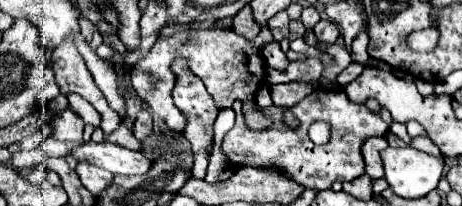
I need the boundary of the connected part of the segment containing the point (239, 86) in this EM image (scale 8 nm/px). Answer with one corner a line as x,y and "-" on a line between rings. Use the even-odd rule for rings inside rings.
261,26
259,38
255,40
247,40
245,36
239,36
233,28
209,28
209,30
183,30
183,32
175,32
171,36
161,36
148,54
131,70
131,82
135,92
147,102
149,110
153,114
157,114
159,118
165,120
169,130
175,132
183,132
185,128
185,120
183,114
179,112
179,108
173,106
171,100
171,92
173,86
177,82
175,72
169,70
175,58
185,58
189,62
189,70
203,80
207,92
213,96
215,104
219,111
225,108
231,108
235,100
239,99
243,106
243,114
245,114
245,124
251,130
263,130
271,126
271,120
265,116
263,110
257,108
257,92
261,88
261,84
265,82
265,64
261,64
261,70
253,70
249,64
249,56
259,56
263,62
263,46
273,42
271,30
267,26

